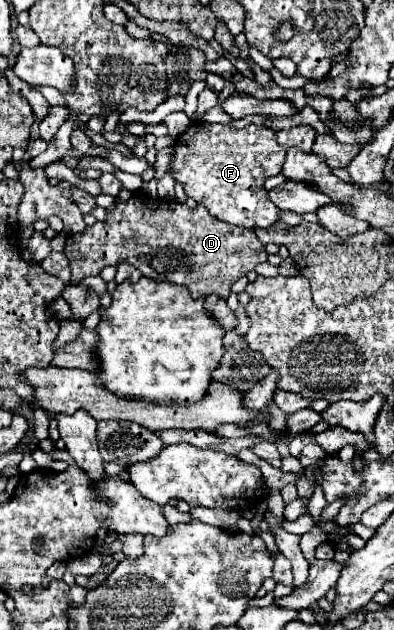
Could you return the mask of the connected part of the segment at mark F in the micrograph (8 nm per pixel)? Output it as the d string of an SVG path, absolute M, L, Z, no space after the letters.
M193 122L175 140L175 154L169 164L169 172L175 178L175 182L183 186L185 194L193 198L197 204L203 204L217 220L241 228L269 228L273 222L279 220L279 210L277 206L273 206L273 202L269 202L263 182L269 176L277 176L281 172L283 160L285 160L285 148L277 144L275 132L265 126L251 124L243 130L233 130L231 126L225 124Z

